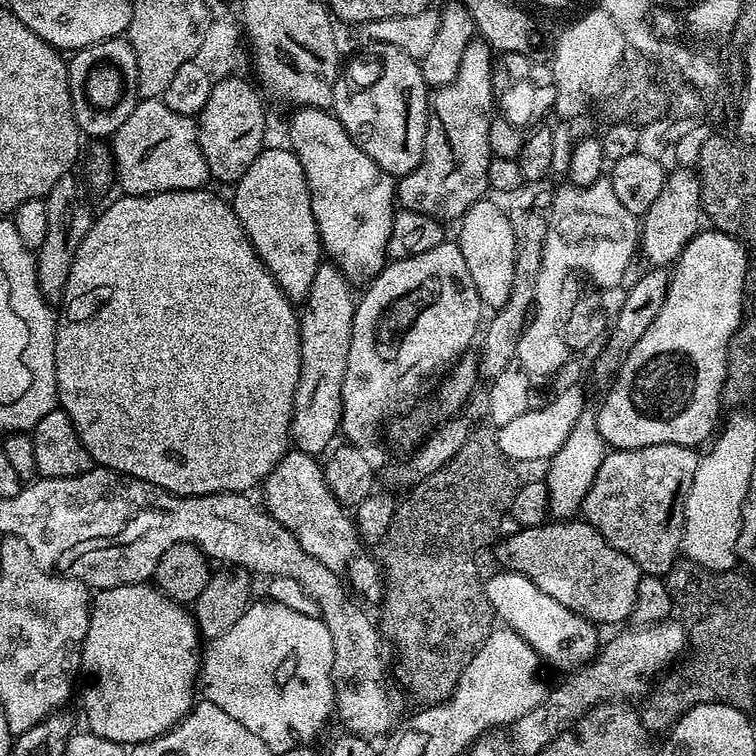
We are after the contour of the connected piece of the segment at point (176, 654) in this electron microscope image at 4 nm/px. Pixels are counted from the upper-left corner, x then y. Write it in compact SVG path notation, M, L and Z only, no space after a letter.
M145 582L143 584L123 584L113 588L101 588L91 597L90 611L88 614L88 633L82 645L82 664L86 669L92 671L92 676L96 681L92 684L92 689L88 692L88 697L84 700L84 716L88 719L87 727L95 734L106 738L110 742L121 746L131 746L140 744L143 740L152 740L155 736L170 731L174 725L179 724L189 712L192 711L194 697L192 697L192 687L197 687L200 669L202 667L202 637L200 630L196 626L193 613L189 611L183 603L172 600L156 586Z

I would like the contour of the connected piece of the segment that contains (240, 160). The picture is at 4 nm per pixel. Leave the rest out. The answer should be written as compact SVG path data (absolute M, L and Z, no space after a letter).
M236 74L224 79L217 79L210 90L210 98L206 98L206 106L200 111L198 127L200 130L200 145L202 154L206 158L208 175L213 181L221 180L228 186L235 185L236 181L250 170L250 162L258 158L258 154L265 147L264 141L264 104L260 96L244 80L239 80Z

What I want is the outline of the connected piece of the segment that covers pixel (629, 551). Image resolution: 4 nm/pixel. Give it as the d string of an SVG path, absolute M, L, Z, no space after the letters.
M655 444L641 448L617 448L609 451L598 466L598 474L590 486L582 505L582 516L588 525L614 546L626 558L630 558L641 573L664 574L672 559L682 552L684 542L684 497L692 484L700 465L700 456L695 447L686 444Z

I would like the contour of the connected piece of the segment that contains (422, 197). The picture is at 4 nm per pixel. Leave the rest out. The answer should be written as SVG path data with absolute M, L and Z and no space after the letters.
M473 38L462 54L458 74L430 96L426 142L422 162L410 174L399 177L396 198L400 208L409 208L441 222L459 221L468 207L485 199L492 149L494 110L494 53L483 39Z

